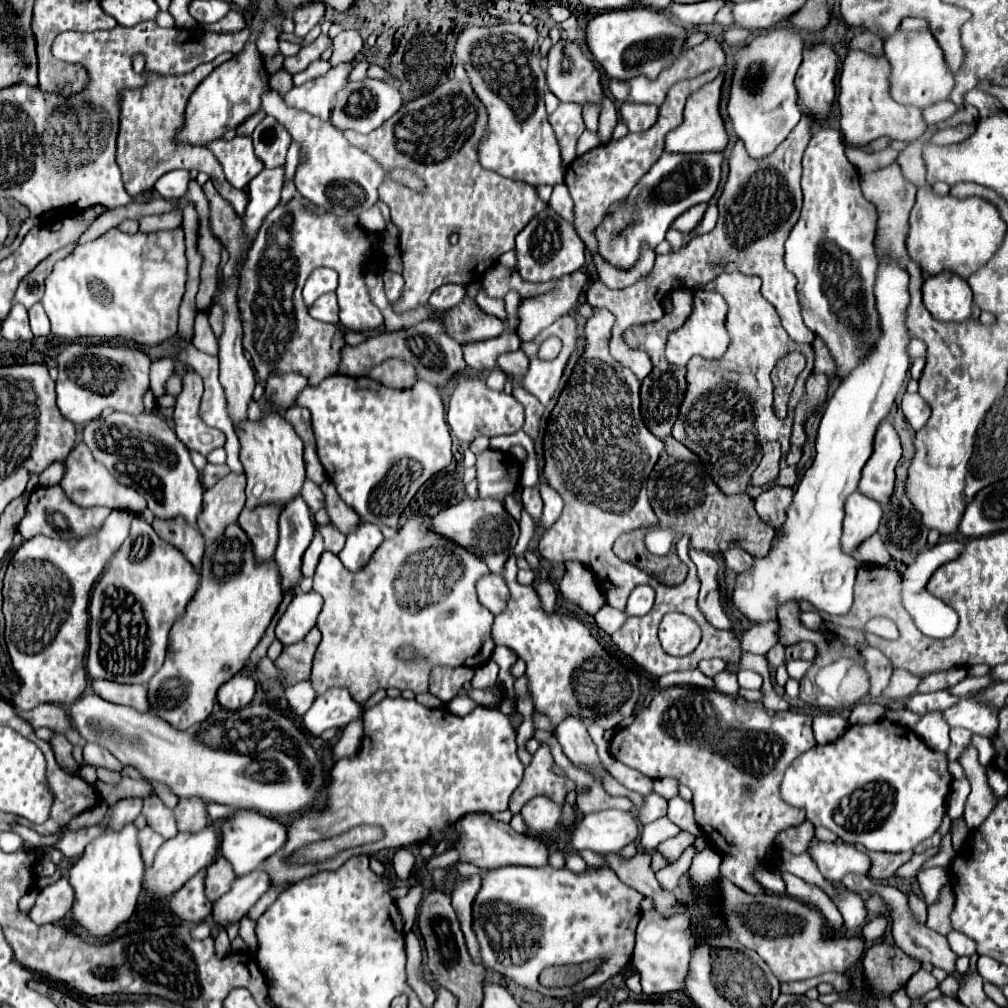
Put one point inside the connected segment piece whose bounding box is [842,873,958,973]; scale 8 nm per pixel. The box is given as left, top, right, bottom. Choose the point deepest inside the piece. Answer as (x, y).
(915, 938)

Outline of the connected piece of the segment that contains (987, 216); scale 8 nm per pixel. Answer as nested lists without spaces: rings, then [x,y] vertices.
[[[930,185],[918,189],[916,205],[910,213],[910,233],[908,251],[914,261],[920,263],[924,273],[938,275],[942,271],[950,273],[976,273],[982,269],[994,253],[1000,249],[1006,235],[1006,223],[1002,221],[998,209],[982,197],[958,199],[952,195],[936,195]]]

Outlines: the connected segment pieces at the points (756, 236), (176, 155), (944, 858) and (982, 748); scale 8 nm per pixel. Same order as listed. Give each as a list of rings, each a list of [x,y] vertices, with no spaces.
[[[804,113],[800,123],[788,135],[788,139],[774,153],[762,159],[752,159],[746,153],[744,143],[738,139],[730,153],[730,161],[728,161],[730,173],[728,173],[724,191],[718,199],[720,217],[714,231],[710,231],[708,235],[702,235],[700,239],[690,239],[676,253],[658,255],[652,277],[646,277],[628,289],[612,291],[607,289],[598,278],[594,278],[594,281],[588,285],[586,289],[588,303],[596,307],[604,307],[616,315],[616,325],[610,337],[612,357],[622,365],[626,365],[640,381],[652,371],[652,362],[648,353],[630,349],[626,345],[622,337],[624,331],[640,323],[661,319],[665,311],[660,303],[664,301],[664,297],[670,295],[670,291],[676,291],[680,287],[694,289],[698,283],[712,281],[712,277],[720,275],[722,271],[738,269],[746,275],[760,275],[762,295],[776,307],[782,319],[782,327],[788,331],[788,335],[798,343],[812,343],[814,333],[802,321],[802,309],[800,309],[800,299],[796,291],[798,281],[784,265],[784,241],[788,239],[792,227],[800,217],[800,209],[802,209],[800,161],[818,127],[820,125],[808,113]]]
[[[224,53],[216,57],[212,63],[198,65],[194,71],[186,75],[156,75],[148,73],[148,81],[142,89],[124,89],[120,93],[120,131],[117,136],[117,163],[122,169],[122,178],[126,191],[130,196],[136,197],[148,189],[154,187],[154,183],[168,171],[174,169],[198,169],[210,175],[210,181],[214,183],[216,191],[234,207],[234,211],[240,215],[244,213],[244,205],[248,203],[246,193],[240,189],[232,189],[226,183],[226,177],[220,169],[220,163],[208,153],[204,147],[188,145],[178,141],[180,133],[180,121],[184,119],[184,109],[188,103],[188,97],[192,91],[200,85],[202,79],[206,79],[212,69],[216,69],[220,63],[232,59],[230,53]]]
[[[950,830],[942,840],[939,853],[926,861],[926,863],[924,863],[924,865],[922,866],[922,869],[931,868],[934,866],[942,866],[946,869],[949,868],[952,860],[956,855],[952,847],[951,836],[952,833]]]
[[[974,735],[974,737],[972,737],[972,743],[978,745],[976,749],[980,751],[980,763],[982,763],[984,767],[988,767],[988,765],[992,763],[992,759],[994,759],[994,745],[992,745],[992,741]]]

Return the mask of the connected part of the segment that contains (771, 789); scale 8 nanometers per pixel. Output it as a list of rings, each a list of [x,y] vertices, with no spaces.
[[[674,685],[656,691],[648,709],[636,713],[634,723],[616,733],[612,741],[612,753],[624,765],[638,769],[650,779],[680,779],[692,791],[694,815],[702,833],[706,835],[710,847],[722,853],[720,873],[728,881],[734,881],[734,885],[738,885],[746,893],[760,893],[764,889],[752,879],[752,869],[758,863],[768,863],[770,859],[774,859],[772,837],[776,837],[780,829],[804,821],[804,809],[796,809],[780,797],[780,783],[788,765],[798,755],[806,753],[816,745],[810,725],[810,715],[794,711],[770,711],[762,703],[752,703],[740,697],[724,695],[716,689],[704,691],[704,687]]]

